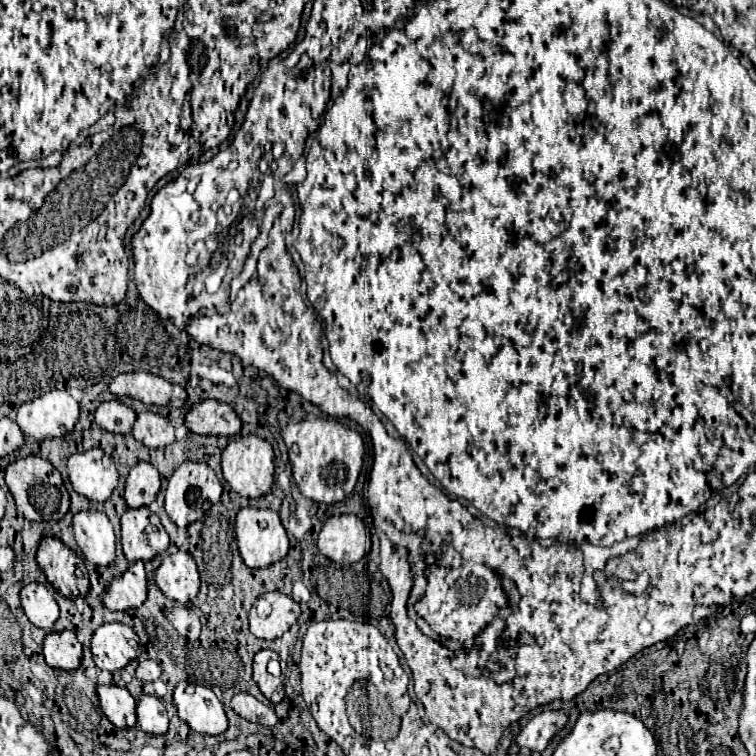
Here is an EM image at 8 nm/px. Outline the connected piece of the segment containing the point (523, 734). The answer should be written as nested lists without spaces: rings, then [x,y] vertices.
[[[545,709],[539,715],[535,715],[517,735],[515,743],[519,749],[527,751],[543,751],[551,737],[567,723],[567,715],[561,711]]]

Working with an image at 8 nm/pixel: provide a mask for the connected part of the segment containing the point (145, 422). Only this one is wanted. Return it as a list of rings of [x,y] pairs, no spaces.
[[[143,411],[133,425],[133,437],[151,449],[159,449],[175,441],[175,429],[163,415]]]

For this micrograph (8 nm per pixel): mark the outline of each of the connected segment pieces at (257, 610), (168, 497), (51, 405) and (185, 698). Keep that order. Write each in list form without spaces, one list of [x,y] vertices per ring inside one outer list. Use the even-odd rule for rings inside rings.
[[[279,591],[263,593],[249,609],[249,629],[259,639],[277,639],[297,623],[299,615],[301,609],[291,597]]]
[[[185,461],[179,469],[175,469],[175,473],[169,479],[169,485],[165,491],[165,511],[177,527],[187,527],[189,523],[201,519],[205,515],[205,511],[219,501],[221,491],[223,491],[223,487],[207,463]],[[197,499],[199,499],[199,503],[197,503]]]
[[[47,391],[17,407],[17,425],[27,440],[67,435],[79,417],[79,403],[67,391]]]
[[[181,681],[173,691],[177,715],[193,731],[203,735],[219,735],[227,729],[223,703],[215,697],[211,687]]]

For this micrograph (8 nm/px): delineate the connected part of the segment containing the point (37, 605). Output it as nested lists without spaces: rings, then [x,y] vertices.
[[[31,581],[21,589],[21,605],[25,609],[27,619],[35,627],[51,629],[51,625],[59,617],[59,607],[57,601],[53,599],[53,593],[43,583],[37,581]]]

